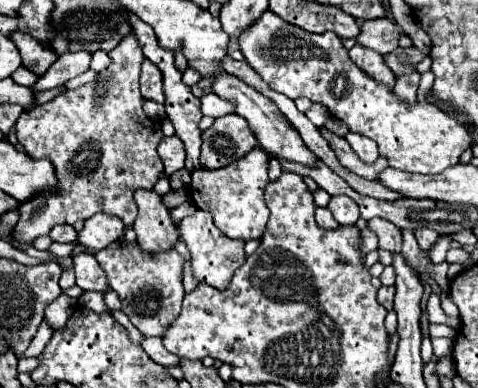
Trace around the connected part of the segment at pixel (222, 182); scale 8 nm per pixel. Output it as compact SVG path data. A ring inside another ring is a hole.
M252 148L244 158L232 162L228 166L206 170L198 168L192 172L192 182L188 186L192 204L200 210L208 210L214 216L214 224L228 238L254 240L260 238L266 230L266 222L270 216L268 206L264 204L264 186L268 184L268 162L270 156L262 148Z

